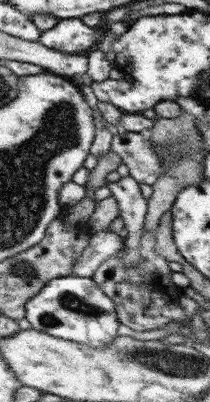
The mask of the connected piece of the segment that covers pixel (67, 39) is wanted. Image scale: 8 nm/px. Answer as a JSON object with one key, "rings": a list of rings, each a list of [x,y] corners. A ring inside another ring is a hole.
{"rings":[[[79,18],[59,20],[51,29],[41,31],[38,42],[49,49],[73,54],[99,43],[105,31],[83,24]]]}

